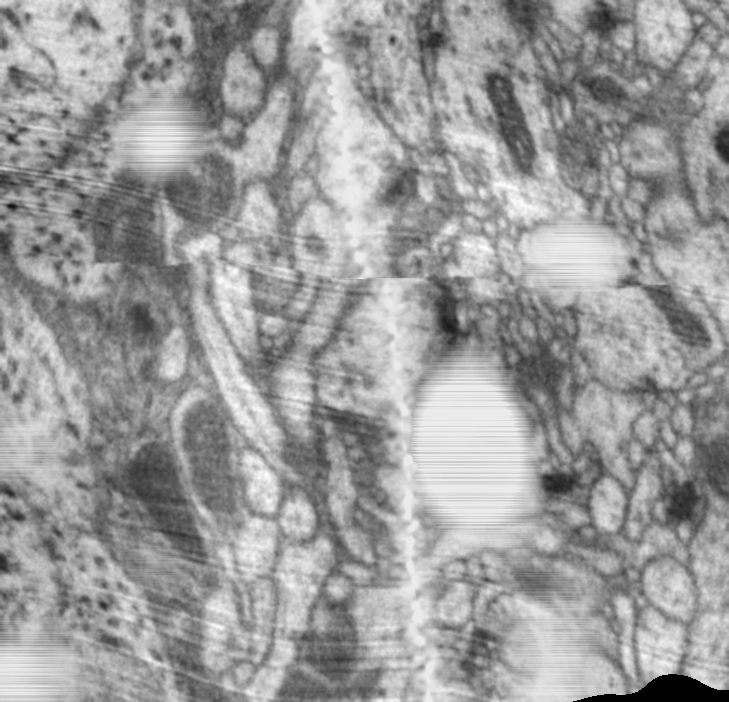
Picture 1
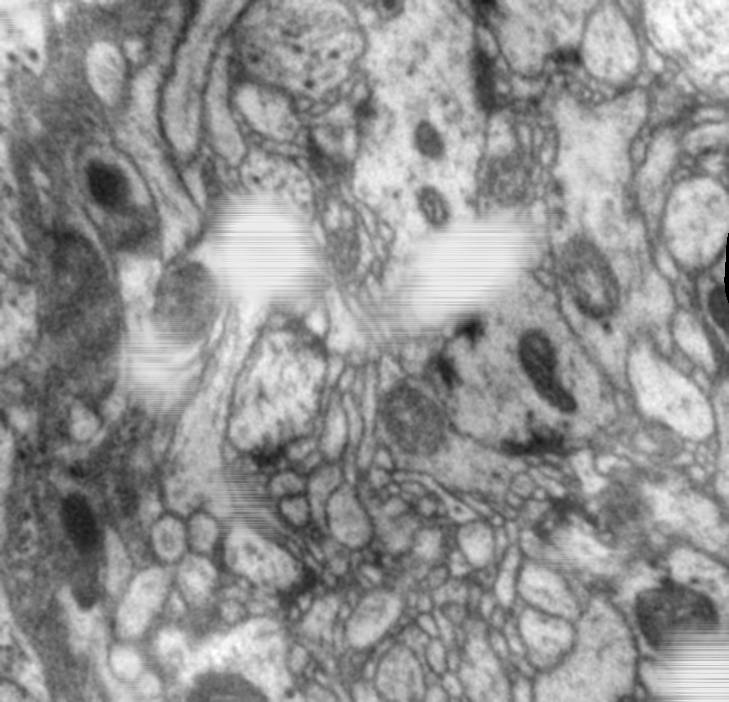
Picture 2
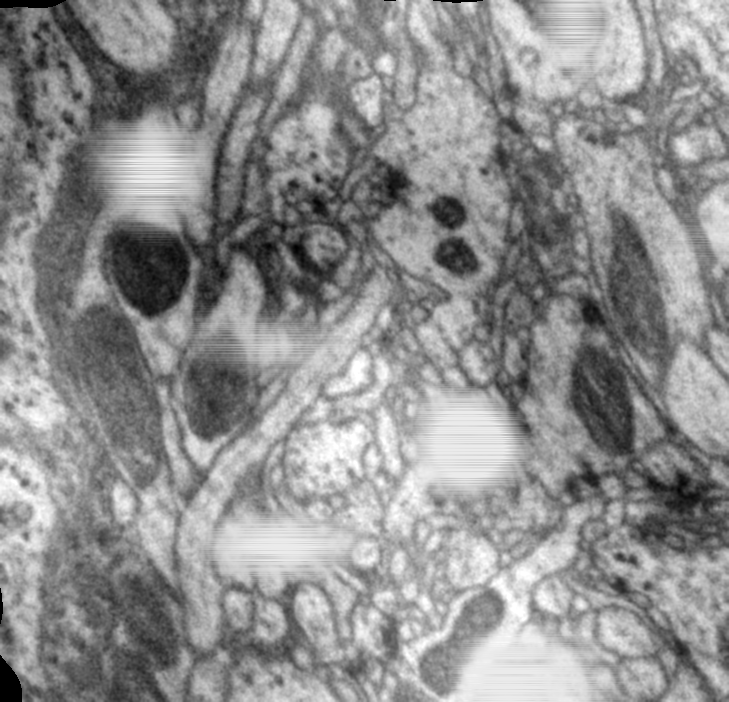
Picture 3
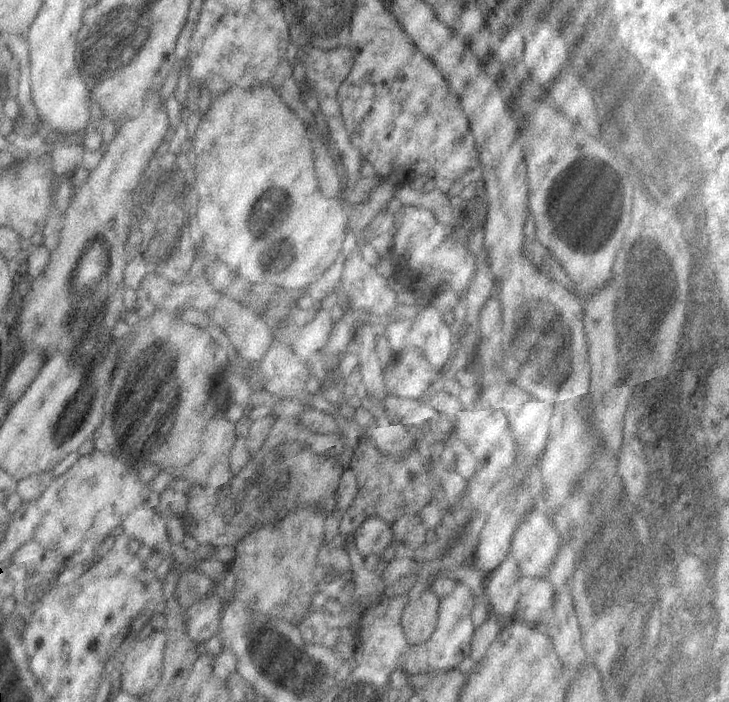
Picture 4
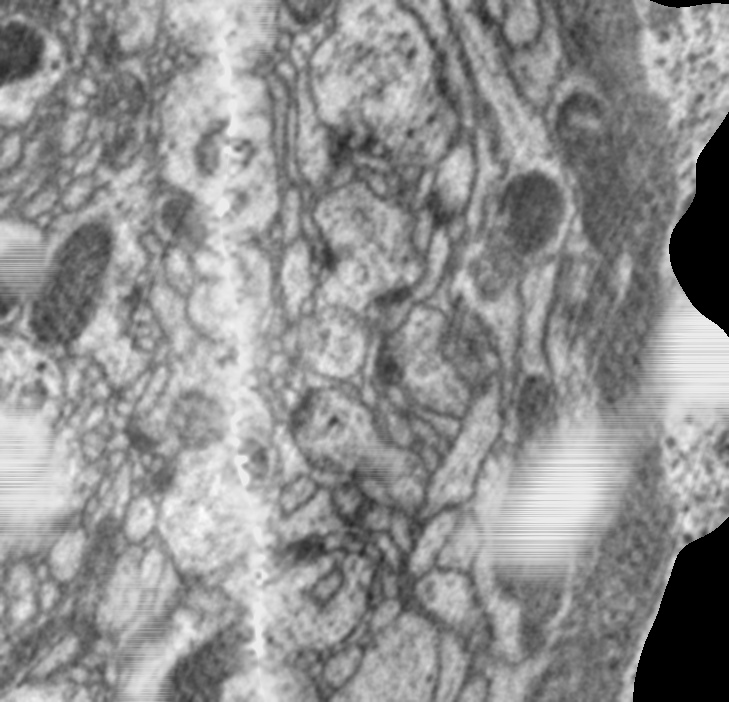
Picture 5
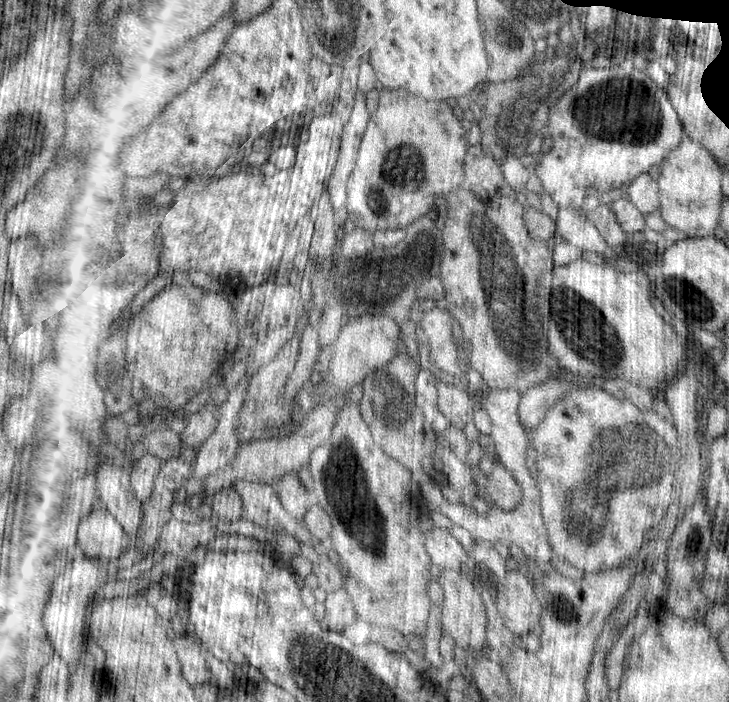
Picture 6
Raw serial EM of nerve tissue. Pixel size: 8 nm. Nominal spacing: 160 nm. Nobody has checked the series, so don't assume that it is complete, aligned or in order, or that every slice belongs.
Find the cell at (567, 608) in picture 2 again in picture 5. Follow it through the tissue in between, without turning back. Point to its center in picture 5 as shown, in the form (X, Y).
(61, 562)

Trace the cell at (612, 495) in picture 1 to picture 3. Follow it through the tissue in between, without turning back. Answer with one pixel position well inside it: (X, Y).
(554, 594)

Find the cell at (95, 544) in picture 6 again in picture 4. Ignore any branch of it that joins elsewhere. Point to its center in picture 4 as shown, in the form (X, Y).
(535, 540)

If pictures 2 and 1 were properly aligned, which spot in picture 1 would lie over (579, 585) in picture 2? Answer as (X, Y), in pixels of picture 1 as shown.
(684, 563)

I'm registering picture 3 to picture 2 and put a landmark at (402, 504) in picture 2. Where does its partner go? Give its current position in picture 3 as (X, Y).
(475, 563)

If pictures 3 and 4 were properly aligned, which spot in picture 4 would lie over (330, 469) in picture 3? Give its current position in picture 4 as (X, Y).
(391, 459)

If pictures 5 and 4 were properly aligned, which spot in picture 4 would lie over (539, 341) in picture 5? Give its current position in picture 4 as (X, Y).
(624, 322)

